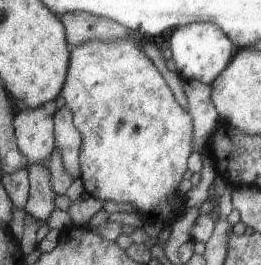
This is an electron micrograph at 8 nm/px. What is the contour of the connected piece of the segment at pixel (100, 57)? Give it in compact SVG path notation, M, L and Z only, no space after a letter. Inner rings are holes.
M133 37L128 39L114 39L104 42L103 40L91 40L80 44L80 46L71 49L71 65L67 74L62 96L66 100L66 104L72 109L75 116L75 125L81 130L83 136L83 145L81 148L81 167L83 175L81 180L84 184L85 191L92 197L102 199L103 201L116 201L117 203L130 203L140 209L142 218L148 222L152 221L161 223L162 226L166 222L174 222L183 209L186 207L184 196L178 198L178 186L188 170L188 158L195 151L192 148L192 140L194 140L193 116L182 108L182 104L176 100L172 88L168 86L168 82L164 80L164 76L160 74L160 70L156 68L156 64L148 58L148 55L142 50L141 44Z

